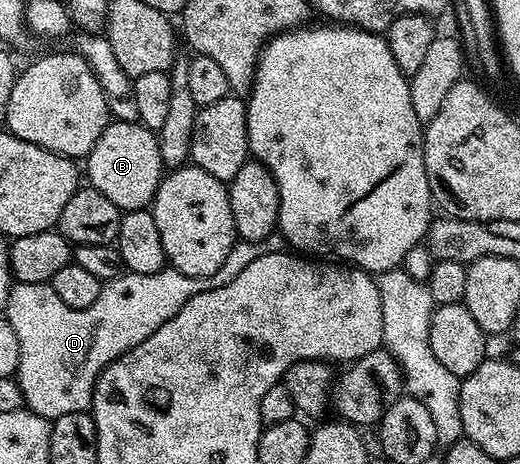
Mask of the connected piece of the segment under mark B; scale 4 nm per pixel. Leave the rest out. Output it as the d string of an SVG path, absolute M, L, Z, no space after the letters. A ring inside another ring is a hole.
M138 121L108 122L101 137L97 137L97 145L93 145L91 152L85 156L86 163L86 182L105 193L105 197L109 197L109 201L113 201L113 205L117 205L120 212L150 208L155 202L159 182L165 174L158 134Z

